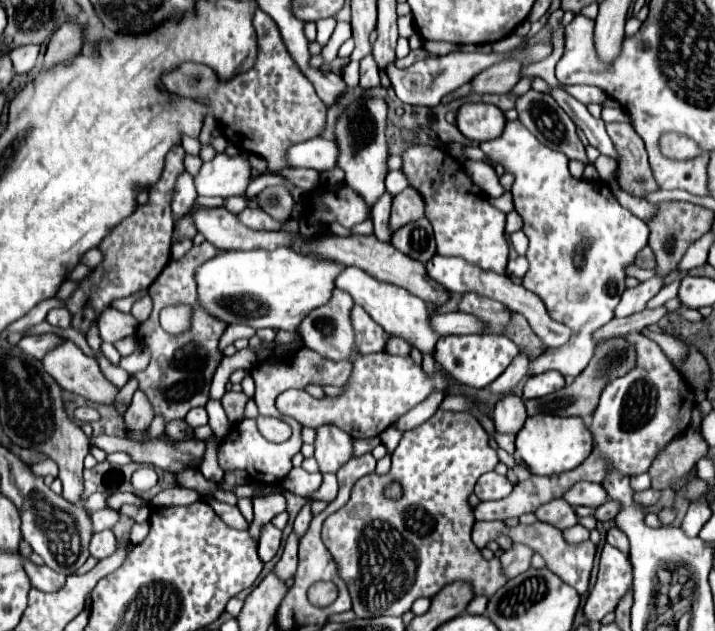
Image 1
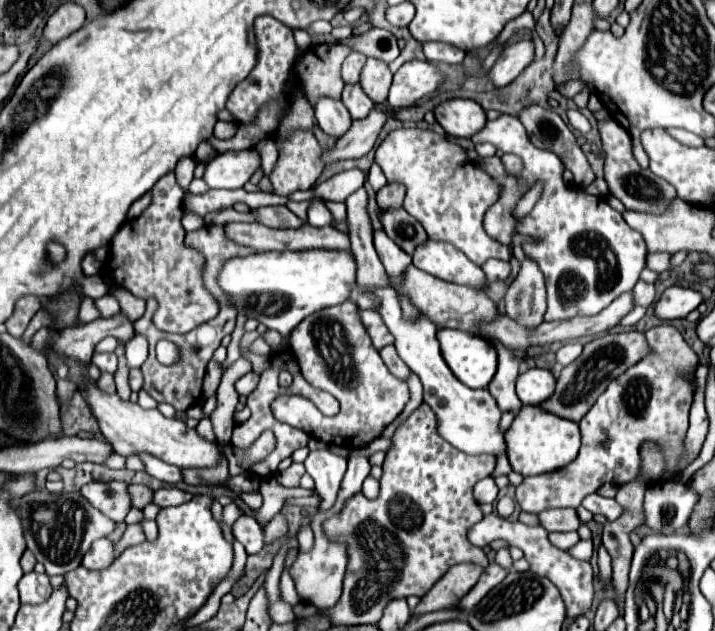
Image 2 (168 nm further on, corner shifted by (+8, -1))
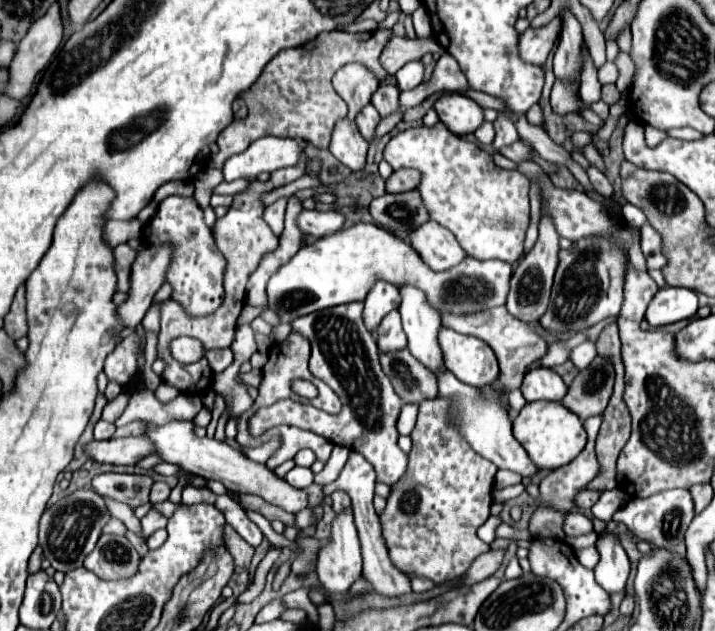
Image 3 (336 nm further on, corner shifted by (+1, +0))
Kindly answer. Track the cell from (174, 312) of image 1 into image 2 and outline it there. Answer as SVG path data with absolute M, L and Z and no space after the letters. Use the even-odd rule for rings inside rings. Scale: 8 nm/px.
M174 174L164 176L152 188L152 204L132 222L126 222L112 240L110 278L124 284L138 298L154 298L158 309L153 322L164 332L186 334L192 328L212 320L218 314L216 298L202 282L204 256L184 244L184 228L180 224L184 214L184 192L176 184Z

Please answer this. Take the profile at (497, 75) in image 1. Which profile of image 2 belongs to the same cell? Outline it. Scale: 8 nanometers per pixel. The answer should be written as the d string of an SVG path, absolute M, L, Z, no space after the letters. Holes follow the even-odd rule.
M520 40L514 44L508 44L492 70L488 72L488 80L500 88L508 86L512 80L516 80L522 70L534 60L534 42L532 40Z

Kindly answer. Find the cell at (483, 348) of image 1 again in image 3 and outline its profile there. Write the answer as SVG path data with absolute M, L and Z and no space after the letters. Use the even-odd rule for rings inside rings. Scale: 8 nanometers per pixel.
M443 327L439 331L439 345L447 369L459 381L475 387L485 387L495 383L499 377L497 357L485 341Z

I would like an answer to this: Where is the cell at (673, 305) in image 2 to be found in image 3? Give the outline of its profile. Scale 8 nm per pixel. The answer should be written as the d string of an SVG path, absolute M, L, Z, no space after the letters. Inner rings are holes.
M663 287L657 291L647 307L645 319L651 327L669 325L681 319L689 319L697 313L699 299L697 293L685 287Z

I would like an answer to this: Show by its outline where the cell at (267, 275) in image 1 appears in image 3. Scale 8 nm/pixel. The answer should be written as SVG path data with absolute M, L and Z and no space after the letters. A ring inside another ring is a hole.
M357 223L349 229L303 245L287 263L283 263L283 267L279 267L267 283L267 307L279 315L281 323L293 323L297 317L307 313L351 301L363 301L373 283L385 279L397 287L419 287L425 291L429 305L441 313L473 313L505 303L511 271L511 265L505 261L479 261L467 257L457 267L435 273L421 261L411 245L393 233L373 223Z

